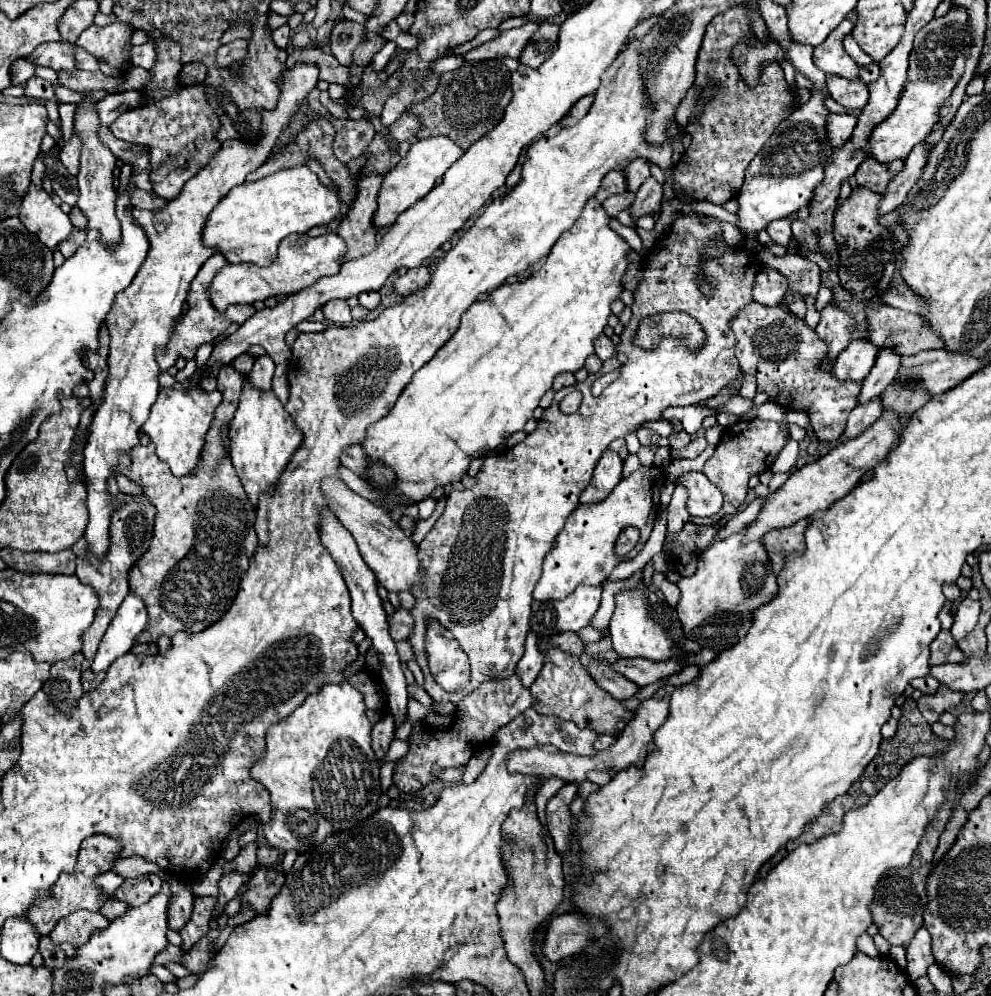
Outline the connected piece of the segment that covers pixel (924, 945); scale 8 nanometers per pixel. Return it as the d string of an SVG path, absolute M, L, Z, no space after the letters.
M921 928L915 938L905 946L907 950L907 976L909 980L917 980L919 976L925 976L927 968L935 964L931 954L931 936L927 928Z

